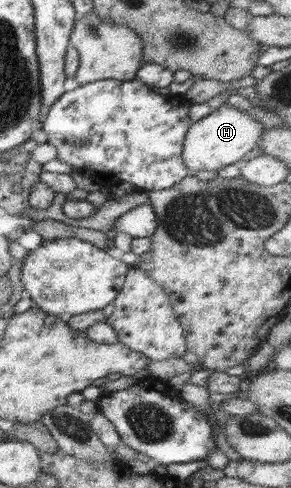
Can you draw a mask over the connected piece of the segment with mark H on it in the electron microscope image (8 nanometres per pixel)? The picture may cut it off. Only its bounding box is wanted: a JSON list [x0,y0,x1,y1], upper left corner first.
[183,104,265,174]

